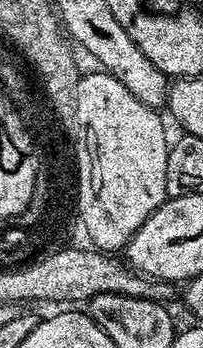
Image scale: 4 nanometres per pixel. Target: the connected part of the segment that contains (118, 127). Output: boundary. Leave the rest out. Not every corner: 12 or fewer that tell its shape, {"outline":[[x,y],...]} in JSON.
{"outline":[[76,81],[91,246],[120,253],[169,198],[161,112]]}

